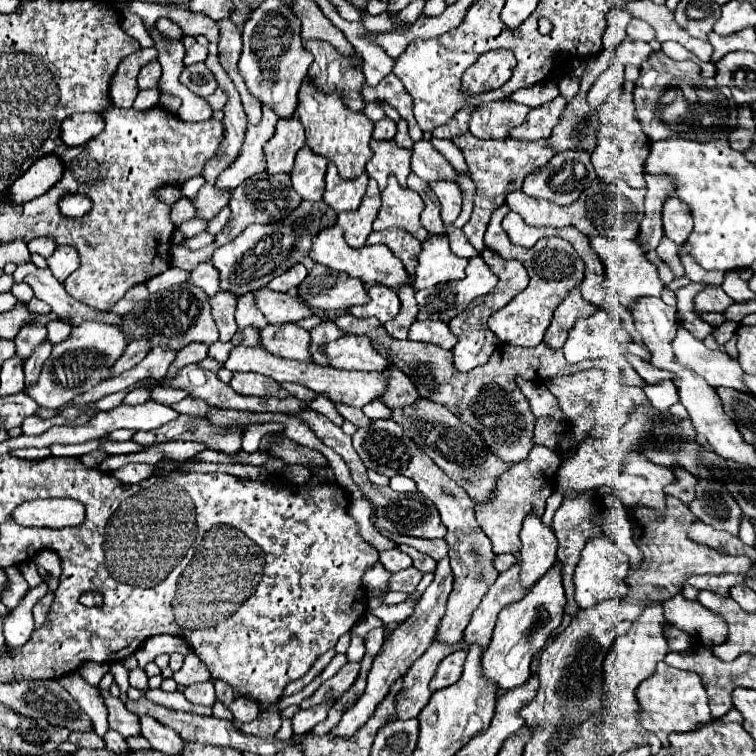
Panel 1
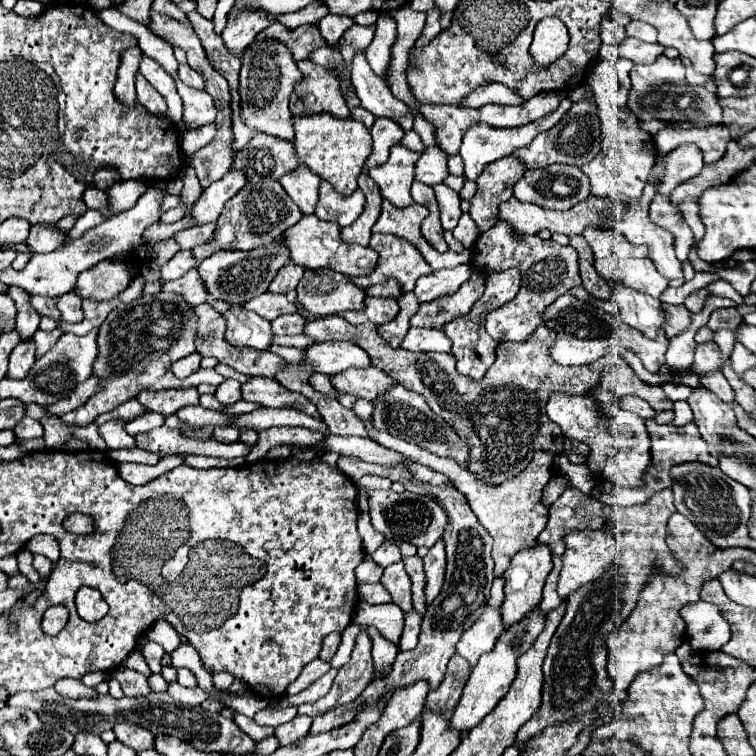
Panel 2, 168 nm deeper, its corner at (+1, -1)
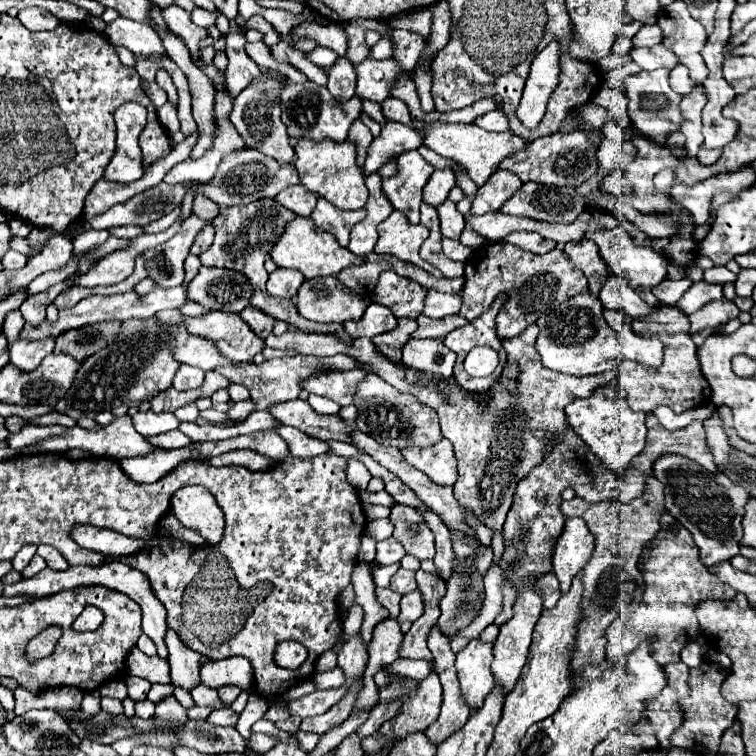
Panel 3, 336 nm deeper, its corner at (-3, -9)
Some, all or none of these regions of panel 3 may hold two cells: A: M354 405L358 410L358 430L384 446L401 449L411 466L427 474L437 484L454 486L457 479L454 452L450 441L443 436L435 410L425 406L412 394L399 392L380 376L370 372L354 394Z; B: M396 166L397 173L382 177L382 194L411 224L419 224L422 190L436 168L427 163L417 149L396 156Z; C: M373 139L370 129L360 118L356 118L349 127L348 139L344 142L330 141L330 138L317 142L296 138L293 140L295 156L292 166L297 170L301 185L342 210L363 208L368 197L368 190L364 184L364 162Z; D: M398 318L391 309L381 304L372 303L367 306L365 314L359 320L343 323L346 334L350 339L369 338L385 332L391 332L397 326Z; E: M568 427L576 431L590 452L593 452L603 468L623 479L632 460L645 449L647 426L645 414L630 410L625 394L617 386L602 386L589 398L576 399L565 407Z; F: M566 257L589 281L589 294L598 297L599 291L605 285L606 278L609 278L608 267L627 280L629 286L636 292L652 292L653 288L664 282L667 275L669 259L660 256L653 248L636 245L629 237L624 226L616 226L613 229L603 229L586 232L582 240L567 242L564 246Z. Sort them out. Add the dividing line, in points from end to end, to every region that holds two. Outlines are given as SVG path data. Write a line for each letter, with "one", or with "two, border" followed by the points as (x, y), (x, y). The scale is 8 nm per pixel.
A: two, border (443, 436), (437, 443), (432, 445), (426, 447), (405, 447), (401, 450)
B: one
C: two, border (348, 139), (355, 146), (355, 161), (363, 169)
D: one
E: one
F: two, border (584, 237), (590, 239), (596, 245), (599, 257), (607, 265)

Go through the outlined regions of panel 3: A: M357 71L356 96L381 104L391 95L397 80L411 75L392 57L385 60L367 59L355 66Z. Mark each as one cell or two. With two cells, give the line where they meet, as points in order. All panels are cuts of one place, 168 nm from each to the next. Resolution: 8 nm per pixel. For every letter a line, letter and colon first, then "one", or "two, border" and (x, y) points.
A: one

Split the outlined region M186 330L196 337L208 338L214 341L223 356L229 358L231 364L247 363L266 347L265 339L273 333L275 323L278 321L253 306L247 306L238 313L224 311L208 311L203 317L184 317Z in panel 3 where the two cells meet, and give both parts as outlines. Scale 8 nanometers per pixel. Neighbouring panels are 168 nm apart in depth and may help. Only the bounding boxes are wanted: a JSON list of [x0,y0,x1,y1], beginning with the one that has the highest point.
[[238,305,278,339],[184,311,266,364]]

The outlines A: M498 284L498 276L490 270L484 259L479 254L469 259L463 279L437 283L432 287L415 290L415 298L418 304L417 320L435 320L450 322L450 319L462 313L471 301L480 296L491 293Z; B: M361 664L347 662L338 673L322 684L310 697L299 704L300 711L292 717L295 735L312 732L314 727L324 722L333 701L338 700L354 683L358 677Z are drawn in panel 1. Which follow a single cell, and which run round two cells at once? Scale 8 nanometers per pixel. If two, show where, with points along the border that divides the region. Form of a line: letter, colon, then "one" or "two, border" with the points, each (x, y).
A: one
B: two, border (332, 701), (322, 701), (310, 708), (300, 708)

